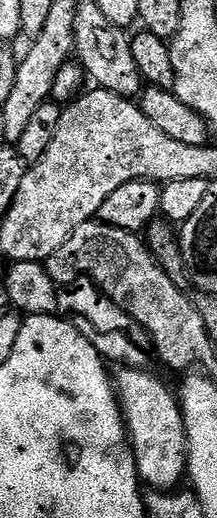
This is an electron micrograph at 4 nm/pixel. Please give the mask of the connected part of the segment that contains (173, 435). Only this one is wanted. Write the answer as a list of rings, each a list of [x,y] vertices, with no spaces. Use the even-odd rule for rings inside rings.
[[[121,368],[115,374],[115,386],[119,391],[121,412],[125,415],[125,428],[129,431],[129,441],[137,461],[137,476],[153,492],[173,492],[186,477],[189,468],[189,441],[185,431],[185,418],[181,415],[181,404],[176,393],[173,394],[145,368]]]

